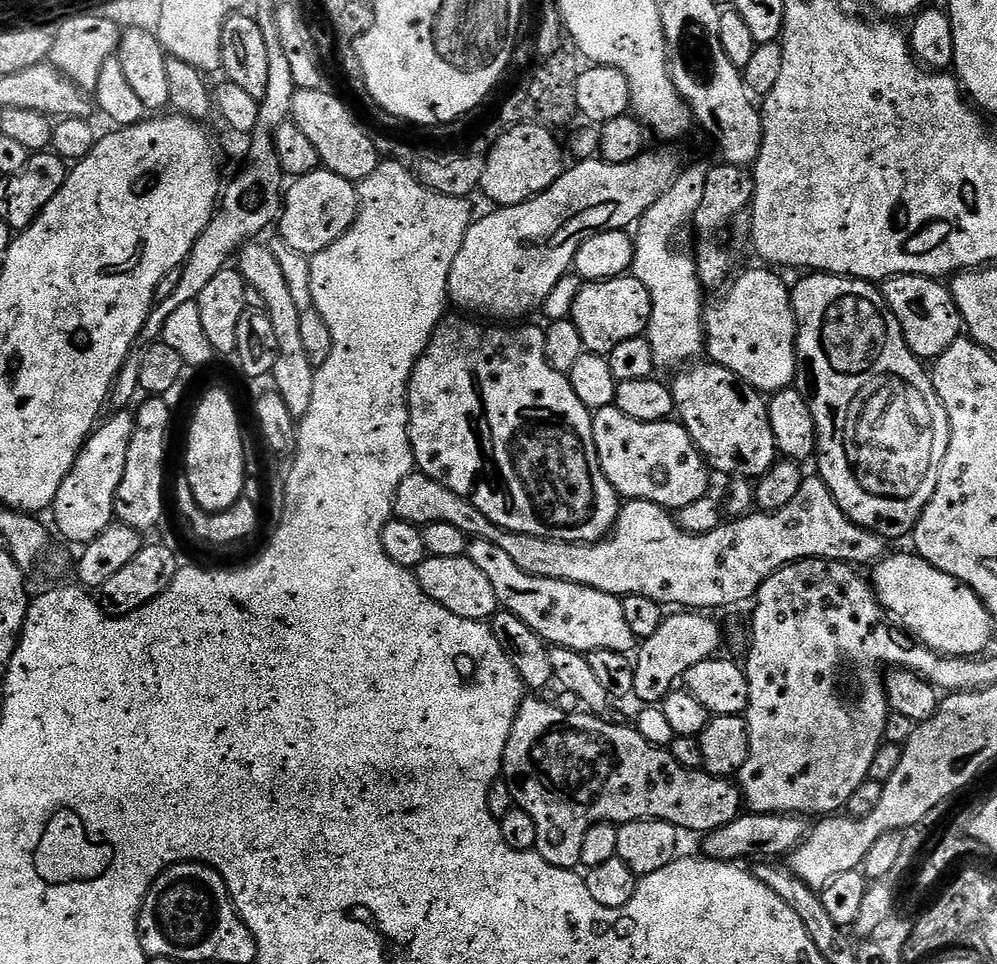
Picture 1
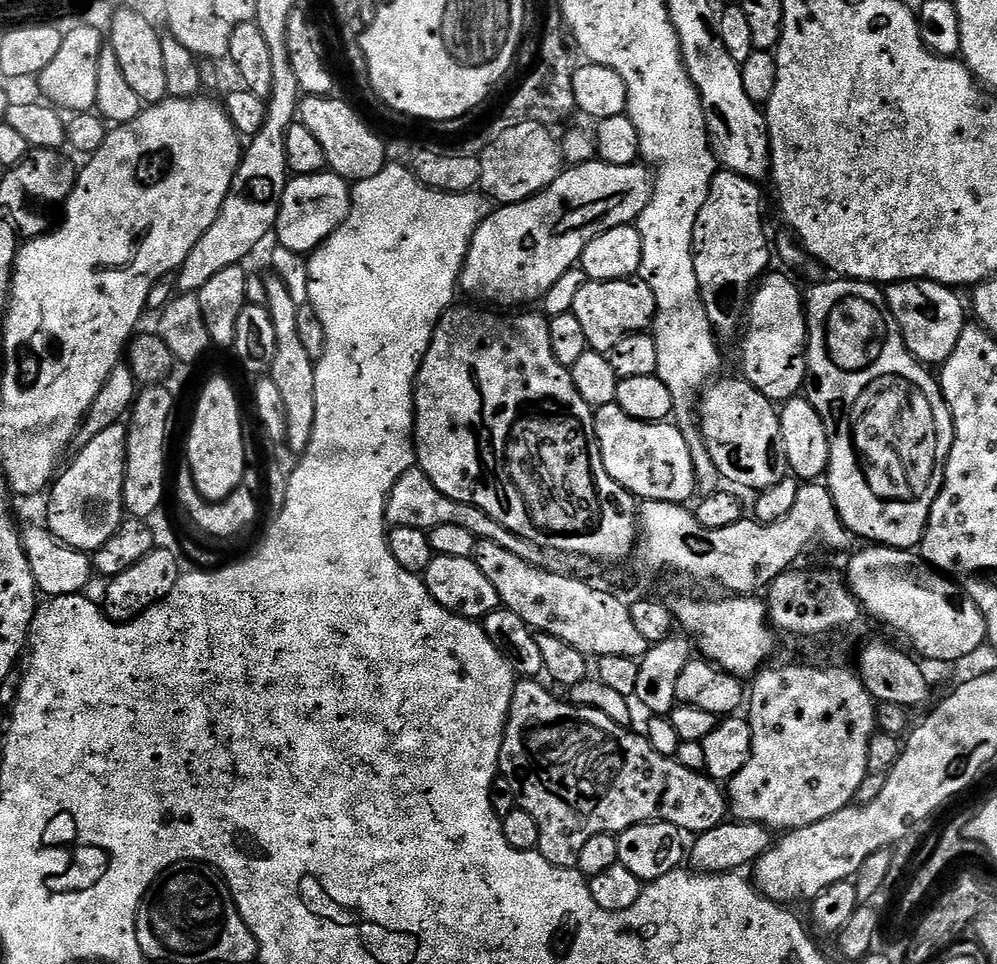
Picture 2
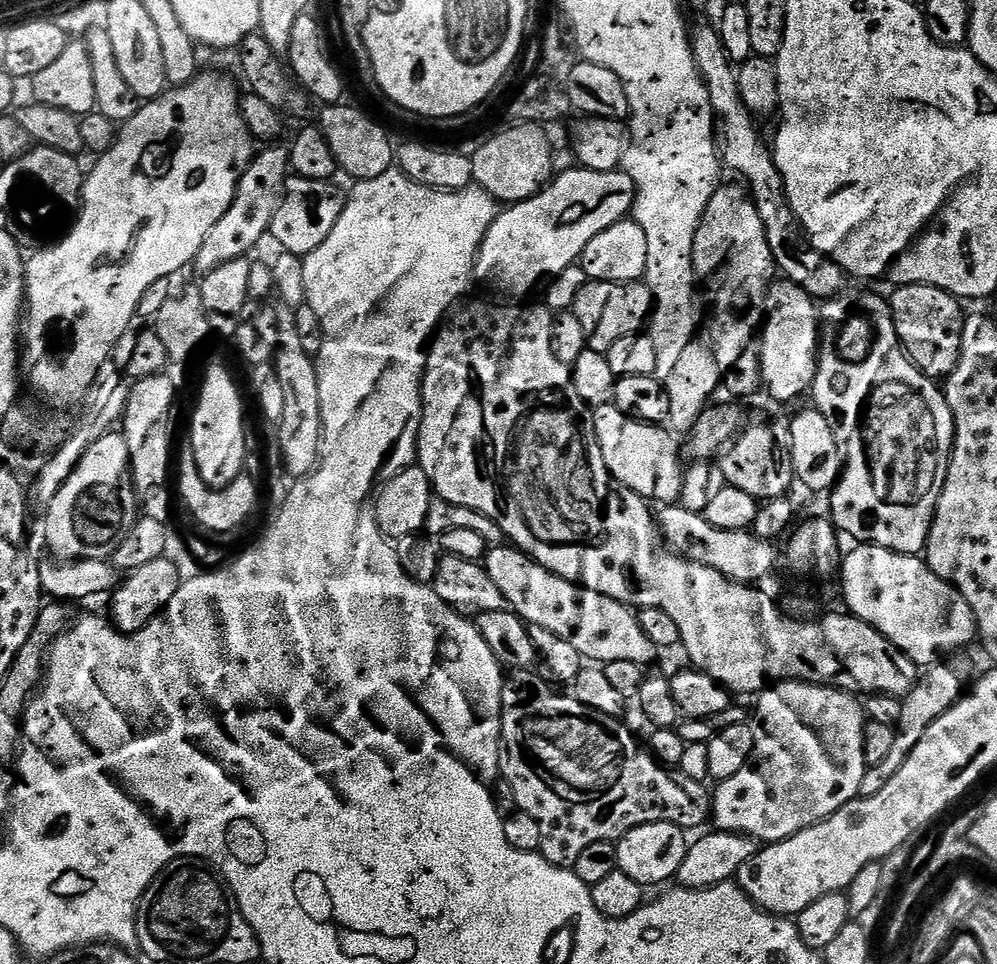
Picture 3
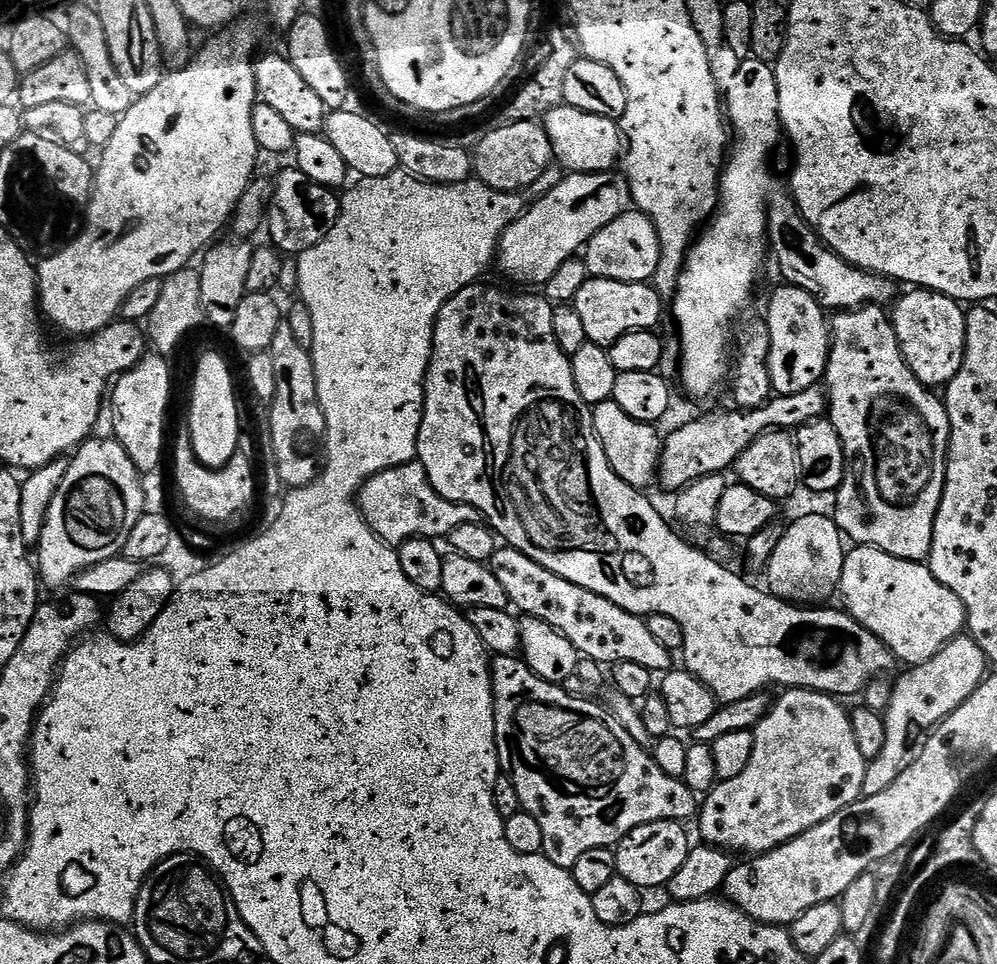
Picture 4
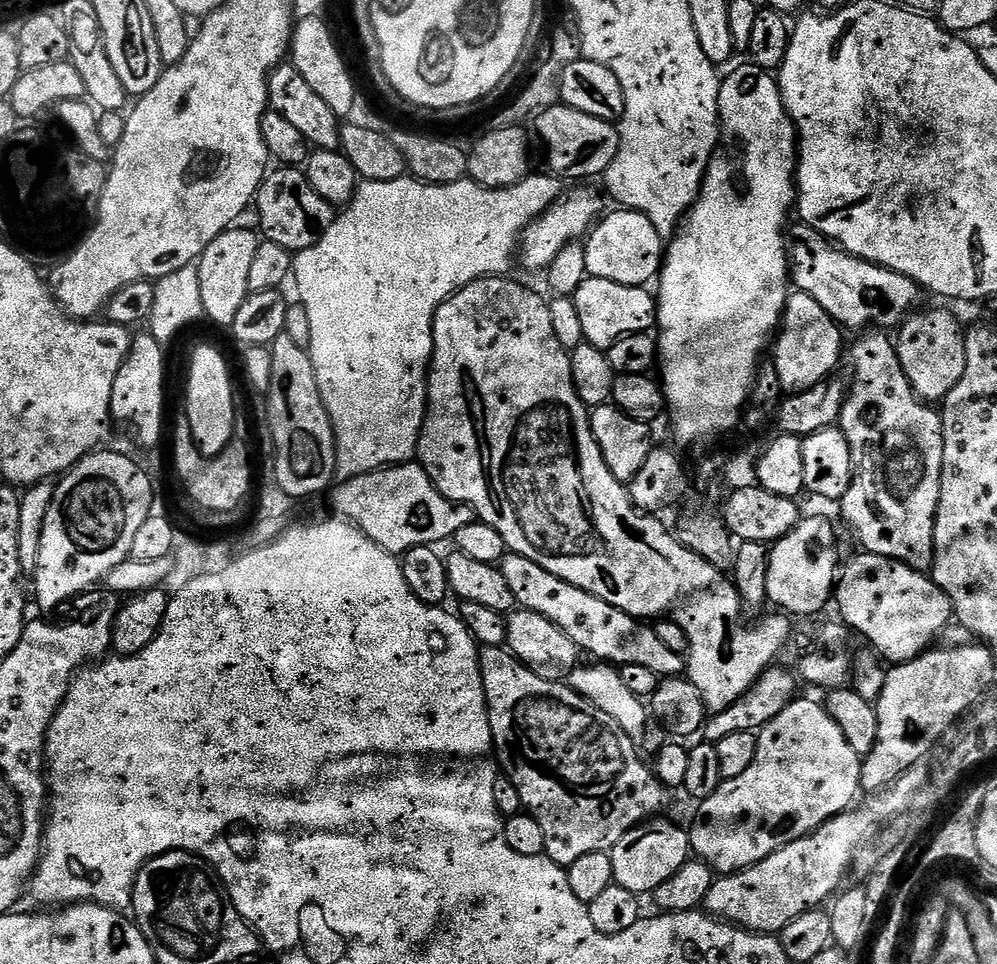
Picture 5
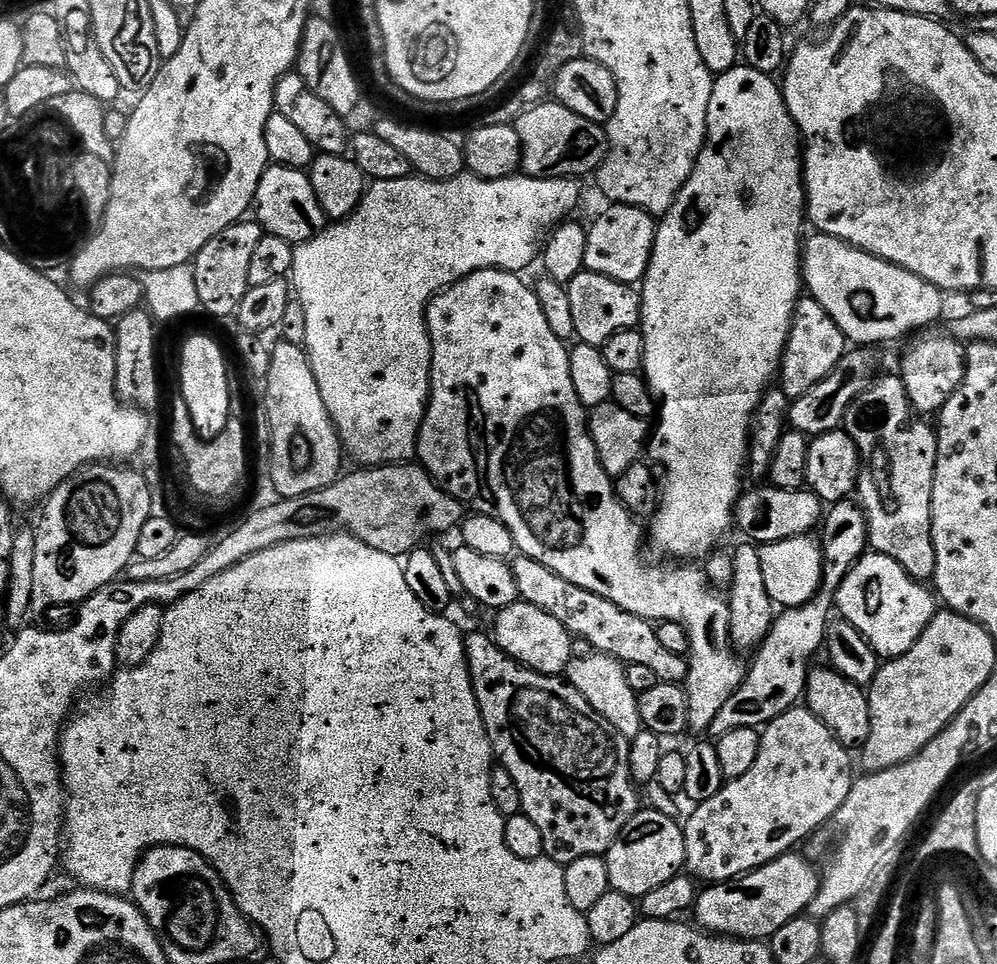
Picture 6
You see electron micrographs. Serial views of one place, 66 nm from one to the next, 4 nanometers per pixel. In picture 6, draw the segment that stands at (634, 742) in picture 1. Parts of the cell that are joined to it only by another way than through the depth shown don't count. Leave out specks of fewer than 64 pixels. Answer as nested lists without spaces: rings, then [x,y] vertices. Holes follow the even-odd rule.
[[[469,631],[464,638],[464,653],[492,755],[499,767],[514,778],[522,815],[542,833],[544,856],[567,866],[578,858],[607,854],[628,819],[642,808],[636,793],[638,785],[628,765],[629,740],[596,713],[574,685],[560,676],[544,676],[518,663],[496,645],[487,631]]]

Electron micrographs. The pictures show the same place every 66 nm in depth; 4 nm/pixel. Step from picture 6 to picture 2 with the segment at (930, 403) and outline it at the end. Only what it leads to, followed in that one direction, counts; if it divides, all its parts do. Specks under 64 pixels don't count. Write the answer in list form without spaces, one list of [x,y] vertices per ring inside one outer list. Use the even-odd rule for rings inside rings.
[[[900,280],[887,285],[886,295],[888,309],[894,314],[904,345],[912,355],[925,366],[943,366],[950,354],[954,354],[954,346],[958,346],[966,323],[966,304],[960,301],[961,293],[933,280]]]

